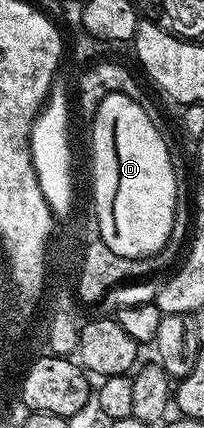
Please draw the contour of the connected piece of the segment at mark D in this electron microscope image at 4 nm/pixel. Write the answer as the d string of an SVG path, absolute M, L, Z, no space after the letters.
M105 96L97 108L91 126L91 174L95 177L95 203L93 209L99 221L99 237L113 248L117 256L148 258L172 241L171 229L175 223L175 208L180 201L179 182L175 179L175 166L171 163L171 150L147 115L148 107L135 103L129 96Z

